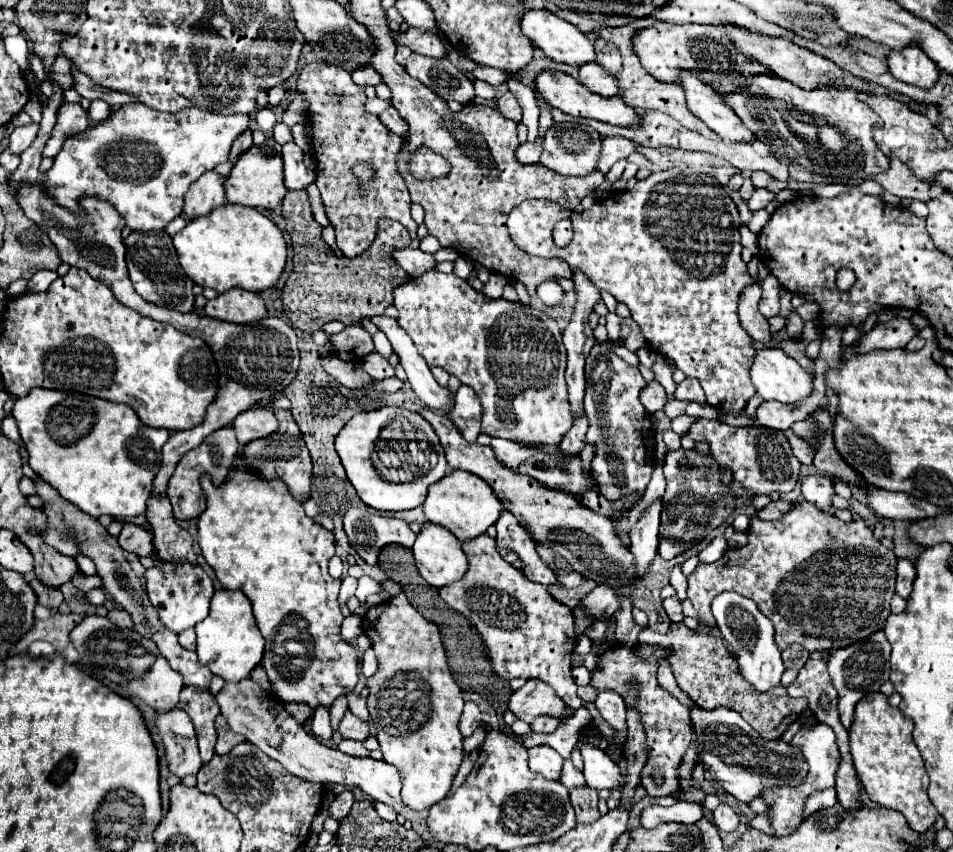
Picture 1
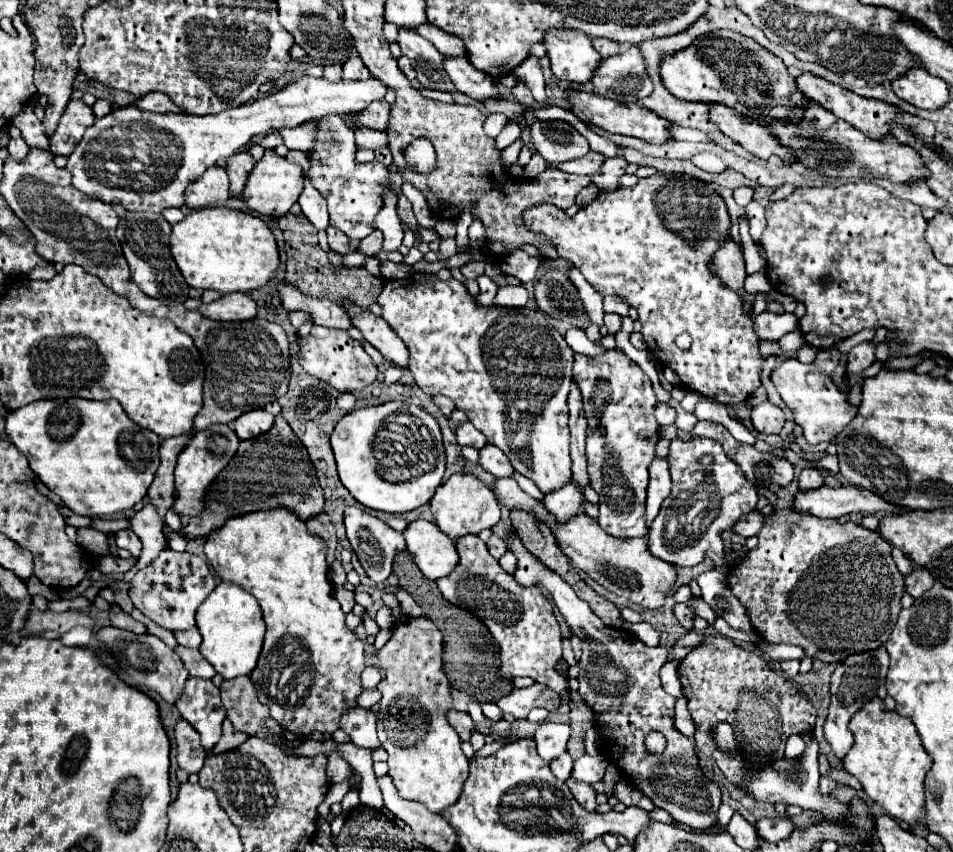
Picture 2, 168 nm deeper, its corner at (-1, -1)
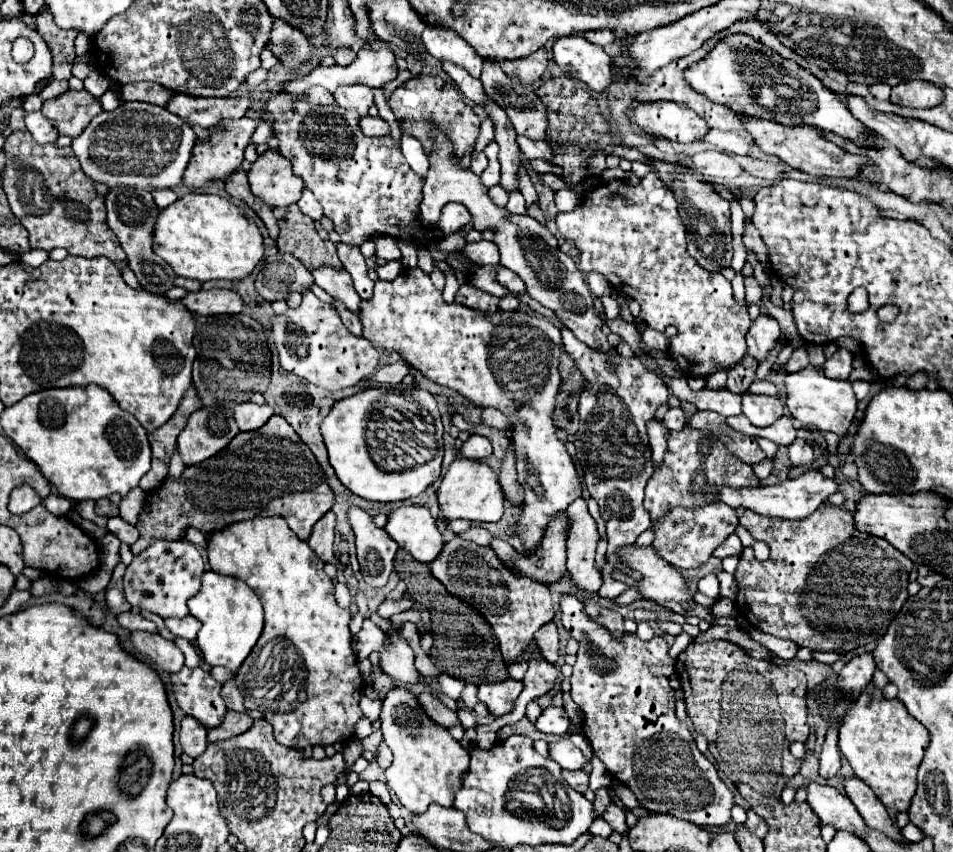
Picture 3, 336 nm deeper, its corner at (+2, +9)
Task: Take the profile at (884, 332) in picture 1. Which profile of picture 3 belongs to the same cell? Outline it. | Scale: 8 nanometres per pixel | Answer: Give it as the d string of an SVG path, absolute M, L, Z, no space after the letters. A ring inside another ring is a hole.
M839 348L831 358L827 358L823 368L831 378L849 378L853 370L853 354L847 348Z

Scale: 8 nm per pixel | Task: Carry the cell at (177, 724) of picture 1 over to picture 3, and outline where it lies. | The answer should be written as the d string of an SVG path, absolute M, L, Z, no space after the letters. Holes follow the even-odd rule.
M185 716L181 722L181 746L183 752L191 758L197 758L207 748L207 728L199 720Z

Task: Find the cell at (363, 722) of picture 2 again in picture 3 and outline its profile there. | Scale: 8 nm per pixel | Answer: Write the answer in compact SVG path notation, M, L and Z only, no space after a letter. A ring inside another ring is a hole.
M365 688L363 696L361 696L361 712L365 718L369 718L371 722L379 720L379 708L381 708L381 698L373 688Z

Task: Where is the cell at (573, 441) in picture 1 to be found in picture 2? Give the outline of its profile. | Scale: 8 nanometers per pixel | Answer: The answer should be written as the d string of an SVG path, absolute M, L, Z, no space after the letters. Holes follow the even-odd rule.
M570 482L562 490L544 496L542 504L550 514L554 514L554 518L558 518L558 522L568 522L574 514L578 514L580 500L582 500L580 490L574 486L574 482Z

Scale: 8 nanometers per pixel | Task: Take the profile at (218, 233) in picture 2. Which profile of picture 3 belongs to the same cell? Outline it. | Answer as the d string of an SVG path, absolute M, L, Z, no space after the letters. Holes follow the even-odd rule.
M185 194L167 210L161 210L155 224L155 254L159 254L175 270L177 276L205 280L243 280L263 258L263 236L251 218L245 218L243 210L229 204L227 198L211 194Z

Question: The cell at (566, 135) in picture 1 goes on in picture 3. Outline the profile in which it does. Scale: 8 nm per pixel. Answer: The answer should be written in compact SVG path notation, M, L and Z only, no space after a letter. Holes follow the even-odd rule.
M485 62L483 64L483 74L481 74L481 82L483 88L489 96L495 96L495 100L499 100L499 104L503 104L507 116L511 116L511 124L515 128L517 134L527 136L531 140L547 140L547 108L543 106L543 102L539 100L537 94L525 90L523 84L519 84L517 80L509 80L507 74L503 74L501 66L495 62Z

